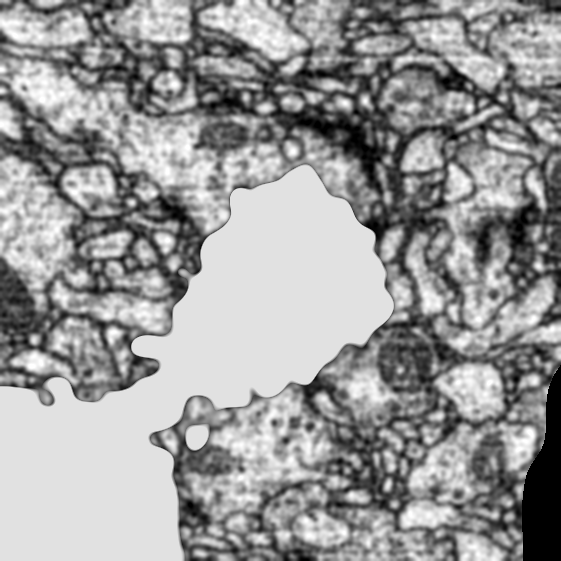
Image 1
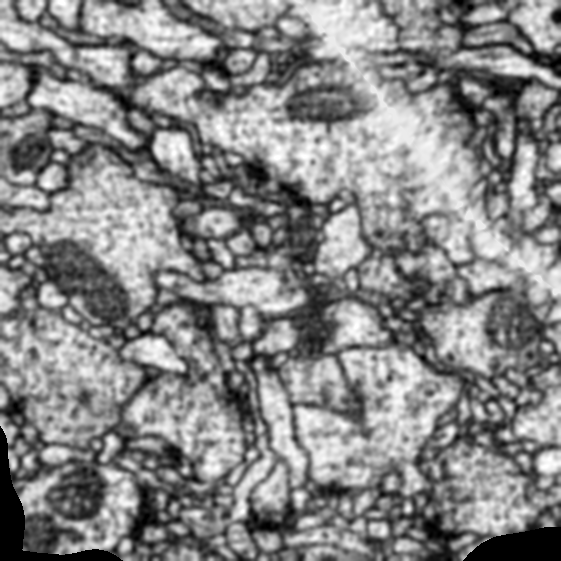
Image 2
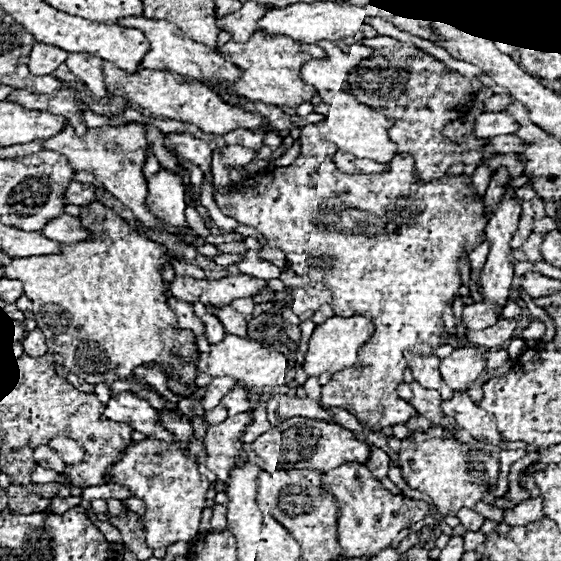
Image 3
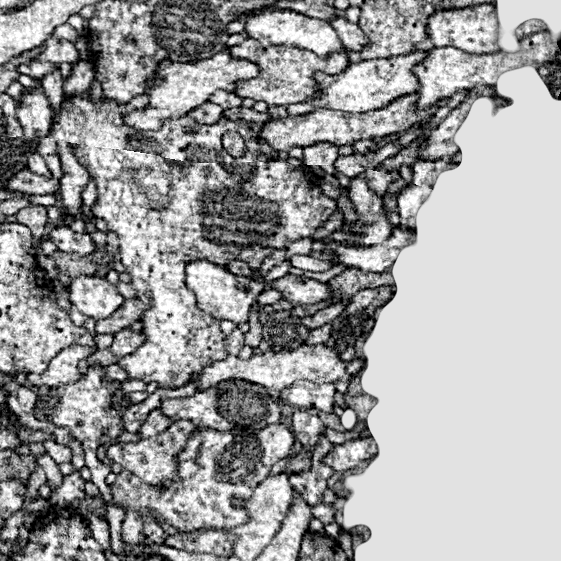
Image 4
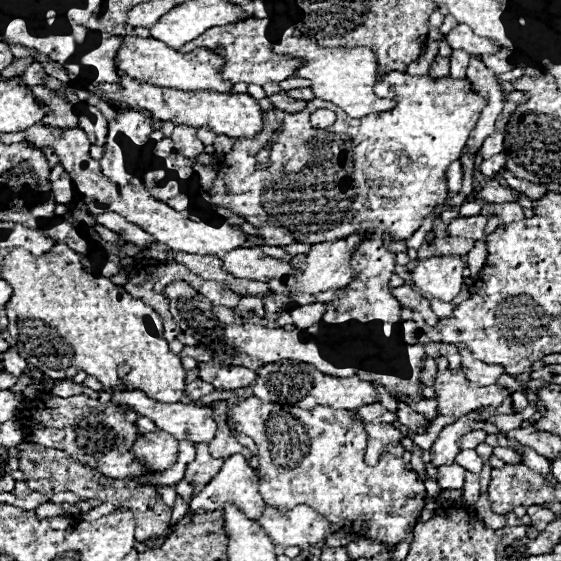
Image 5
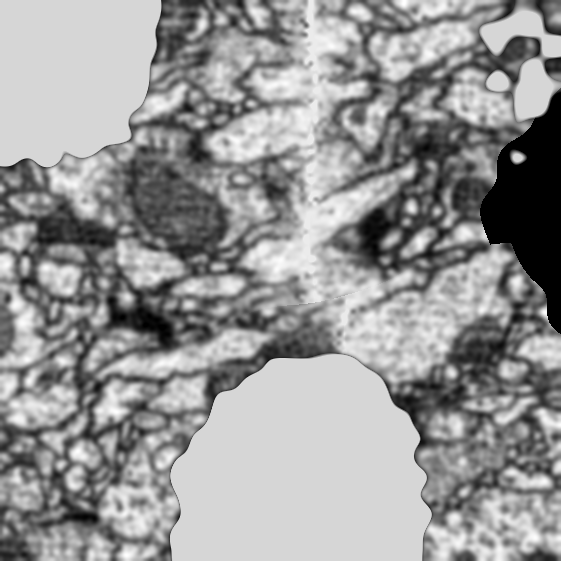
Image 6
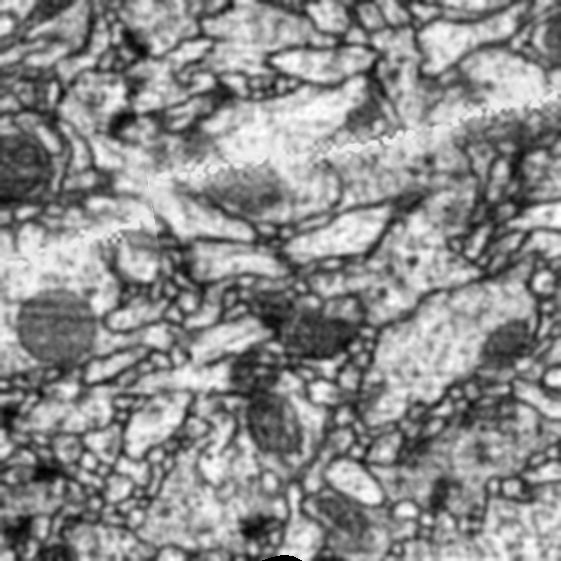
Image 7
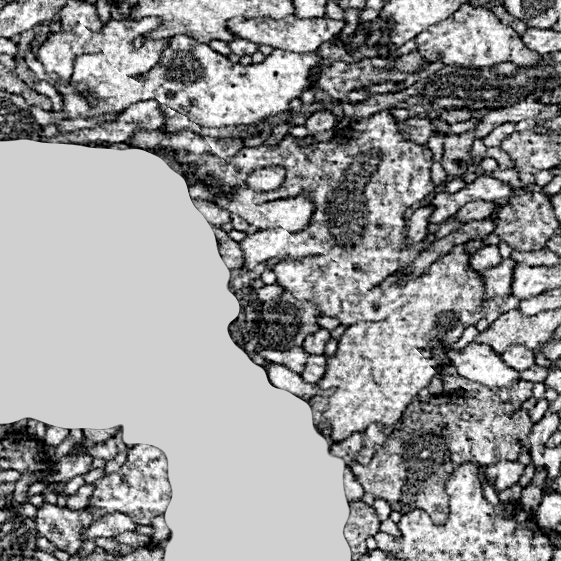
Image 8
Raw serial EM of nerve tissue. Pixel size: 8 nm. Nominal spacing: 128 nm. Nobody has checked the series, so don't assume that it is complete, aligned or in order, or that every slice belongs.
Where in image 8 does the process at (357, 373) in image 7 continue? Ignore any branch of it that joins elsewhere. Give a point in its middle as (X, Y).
(315, 367)

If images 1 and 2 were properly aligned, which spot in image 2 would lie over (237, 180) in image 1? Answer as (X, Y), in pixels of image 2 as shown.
(319, 149)

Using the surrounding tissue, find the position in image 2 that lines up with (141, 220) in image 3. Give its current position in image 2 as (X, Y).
(146, 162)

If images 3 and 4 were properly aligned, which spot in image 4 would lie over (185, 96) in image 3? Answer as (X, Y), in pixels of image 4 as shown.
(379, 110)

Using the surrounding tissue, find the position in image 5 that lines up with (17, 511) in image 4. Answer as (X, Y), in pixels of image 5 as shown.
(500, 505)

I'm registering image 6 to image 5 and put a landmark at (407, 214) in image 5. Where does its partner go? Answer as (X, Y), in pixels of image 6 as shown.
(90, 226)

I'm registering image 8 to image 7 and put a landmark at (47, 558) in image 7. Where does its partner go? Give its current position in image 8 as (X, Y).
(11, 524)

